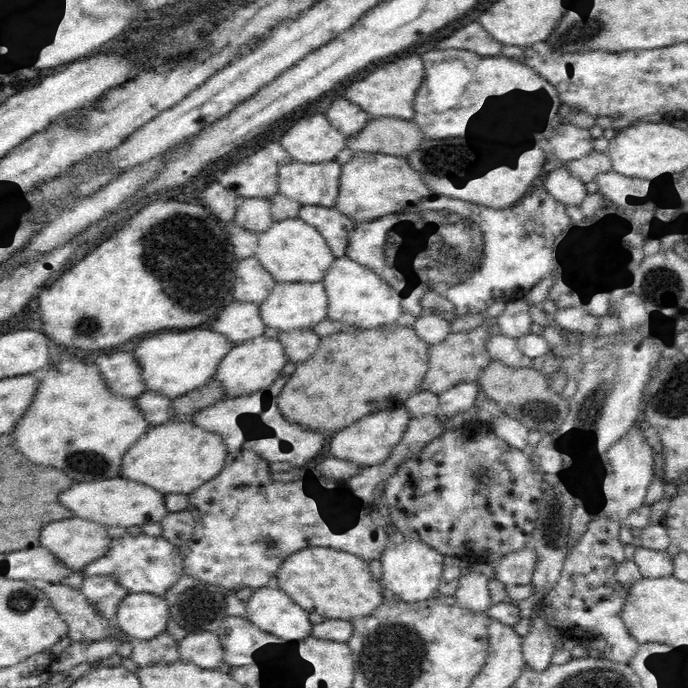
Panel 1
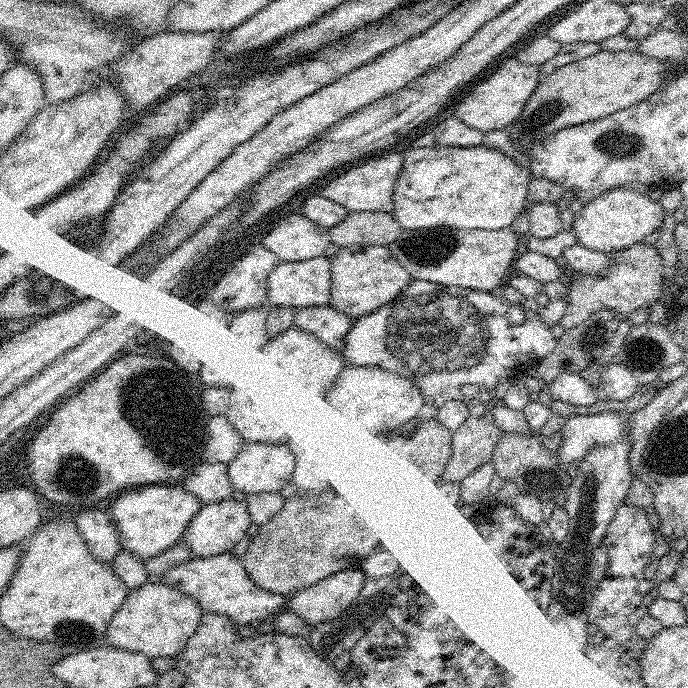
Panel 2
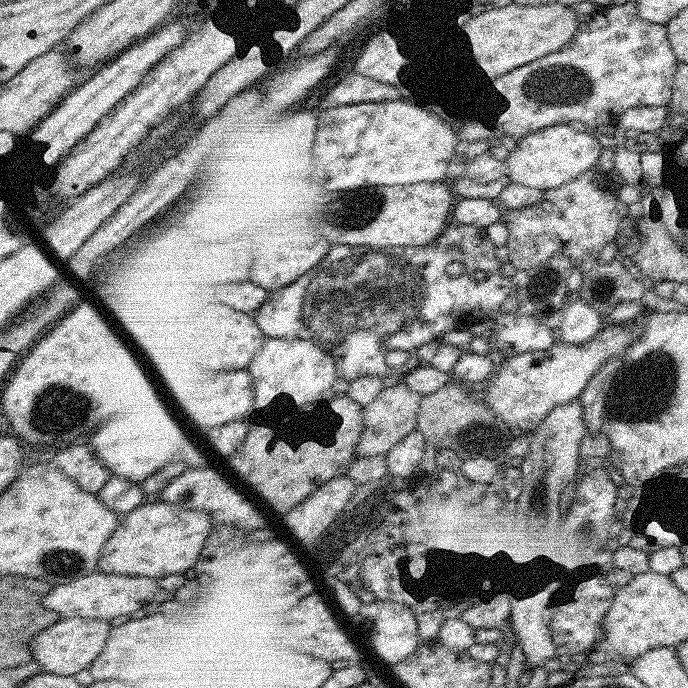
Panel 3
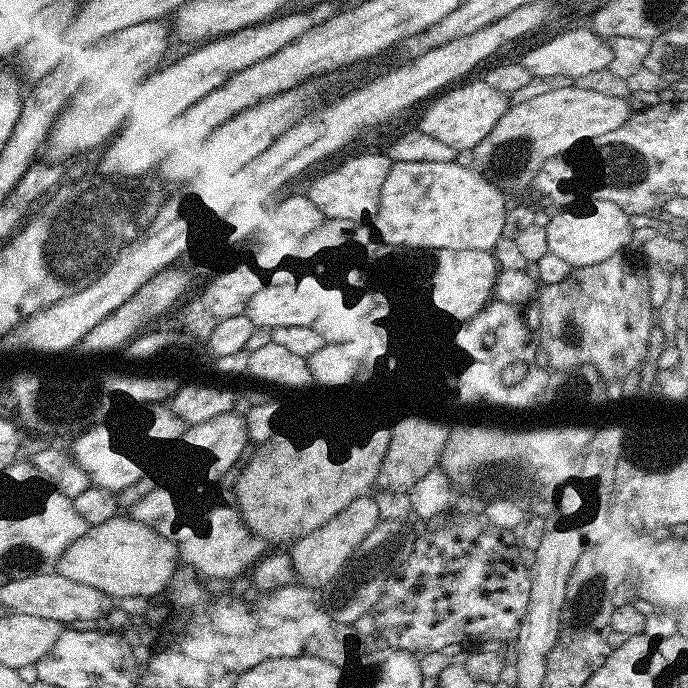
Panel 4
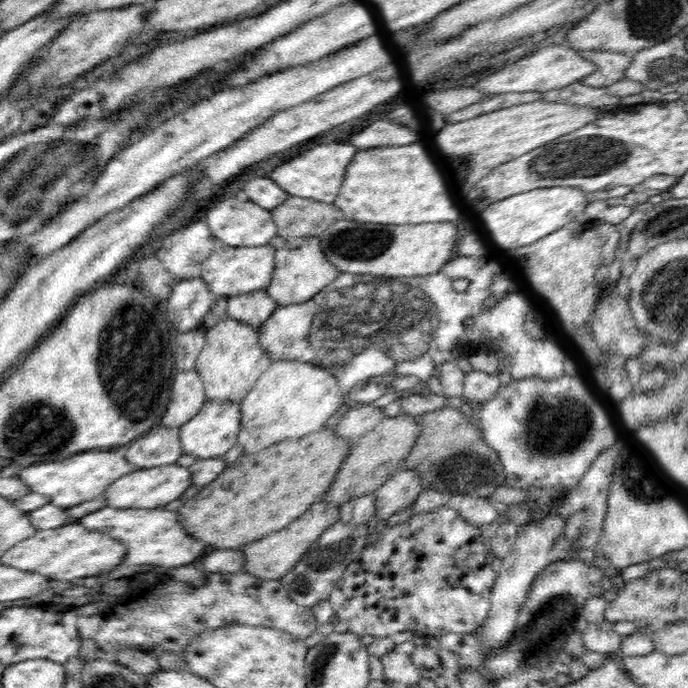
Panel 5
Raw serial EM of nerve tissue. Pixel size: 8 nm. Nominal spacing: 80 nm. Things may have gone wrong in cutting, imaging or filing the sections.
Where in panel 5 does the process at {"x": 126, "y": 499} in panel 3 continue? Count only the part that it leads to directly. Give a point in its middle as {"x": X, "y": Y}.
{"x": 48, "y": 517}

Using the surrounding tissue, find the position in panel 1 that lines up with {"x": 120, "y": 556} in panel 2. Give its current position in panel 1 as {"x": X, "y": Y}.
{"x": 131, "y": 394}

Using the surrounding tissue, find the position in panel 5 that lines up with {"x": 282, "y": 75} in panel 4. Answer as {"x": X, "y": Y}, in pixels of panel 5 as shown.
{"x": 239, "y": 80}

